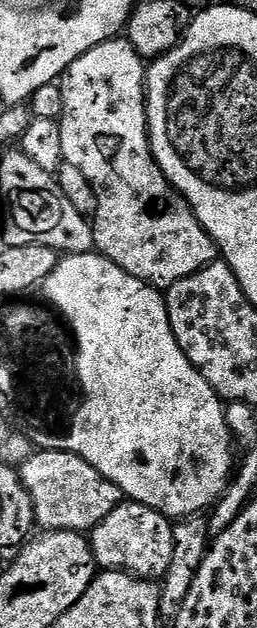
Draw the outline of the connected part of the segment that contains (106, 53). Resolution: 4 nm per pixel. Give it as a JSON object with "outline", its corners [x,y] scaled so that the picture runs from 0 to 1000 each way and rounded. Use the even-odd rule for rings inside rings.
{"outline":[[[459,59],[370,72],[370,78],[323,84],[323,91],[307,91],[253,111],[253,118],[230,127],[237,142],[237,186],[230,194],[237,217],[245,218],[237,252],[257,261],[288,264],[319,277],[354,304],[362,298],[362,311],[377,315],[377,331],[366,333],[362,342],[354,341],[366,395],[510,441],[560,444],[588,457],[650,460],[665,454],[681,454],[681,447],[712,447],[755,438],[763,432],[790,430],[809,419],[833,417],[848,411],[852,401],[840,387],[751,344],[732,328],[693,312],[689,318],[658,306],[658,291],[626,280],[626,272],[611,268],[607,256],[595,255],[595,240],[580,236],[580,189],[564,185],[564,107],[572,107],[568,96],[553,94],[545,84],[506,72],[498,61]]]}

